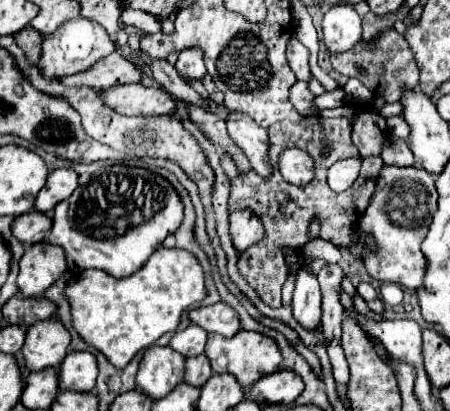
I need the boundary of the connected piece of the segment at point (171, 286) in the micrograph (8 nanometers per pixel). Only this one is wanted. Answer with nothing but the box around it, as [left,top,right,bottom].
[63,246,207,370]

